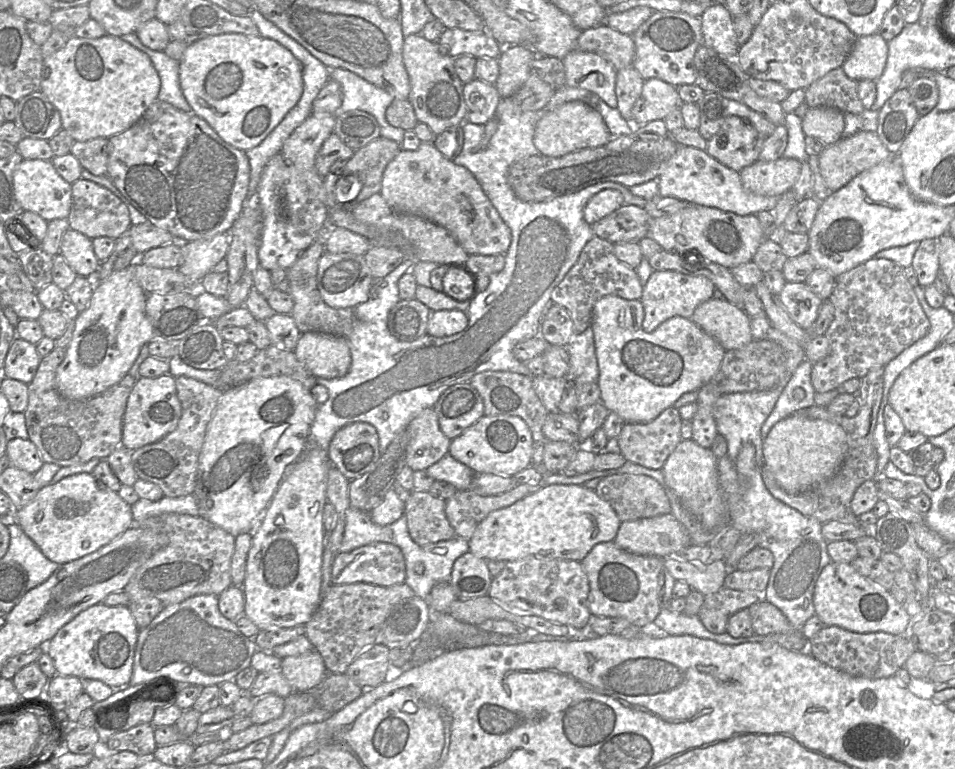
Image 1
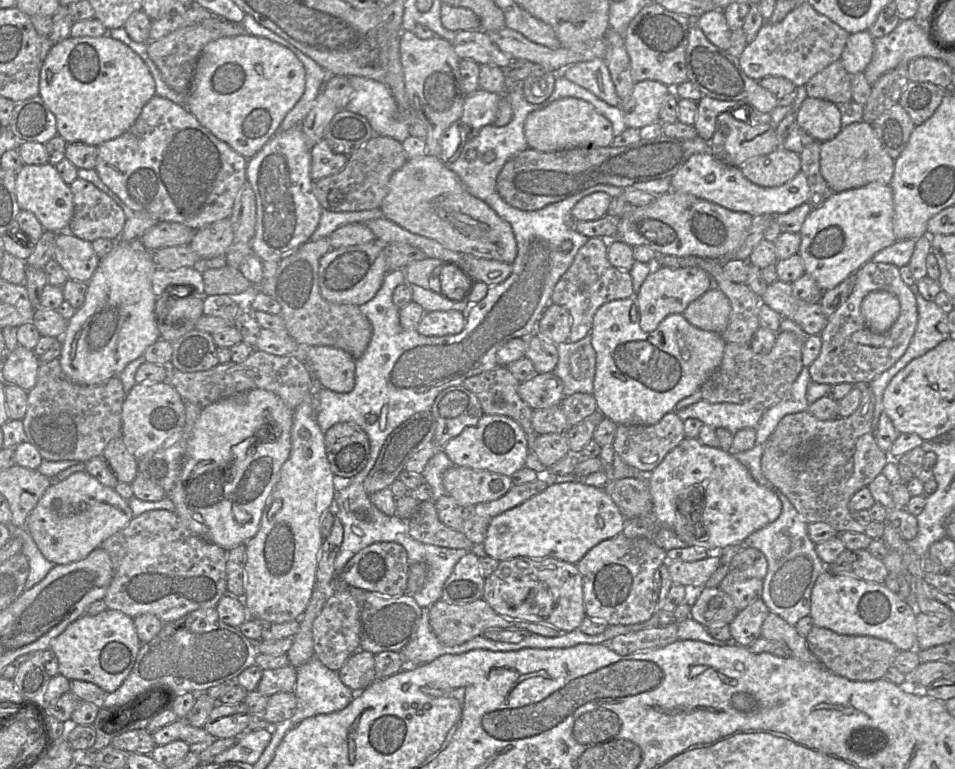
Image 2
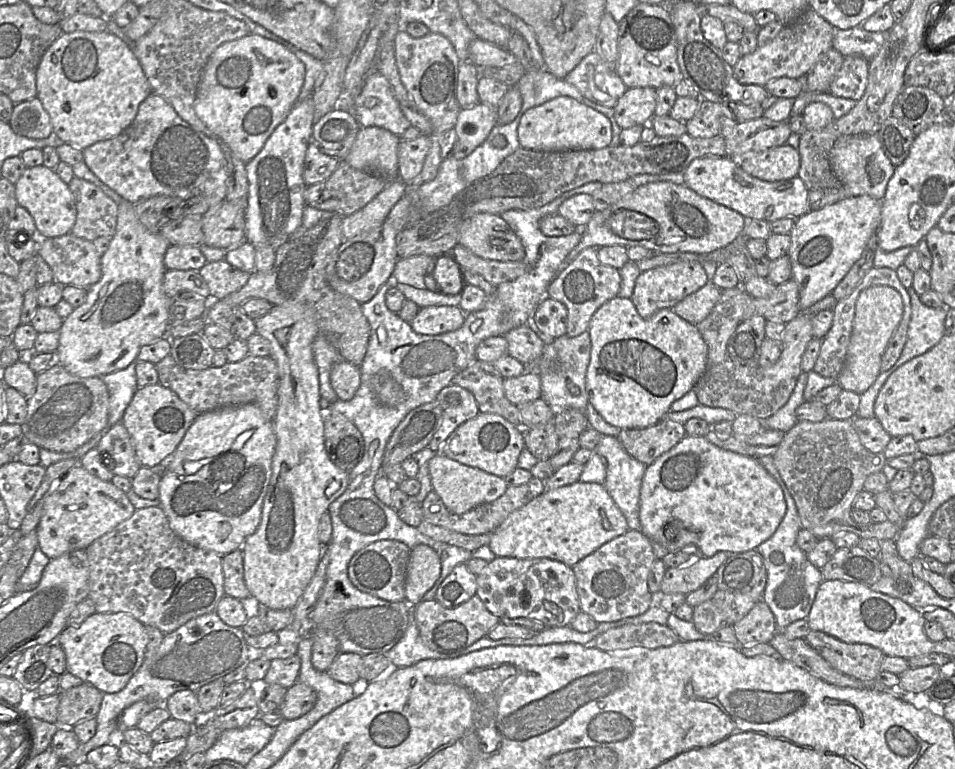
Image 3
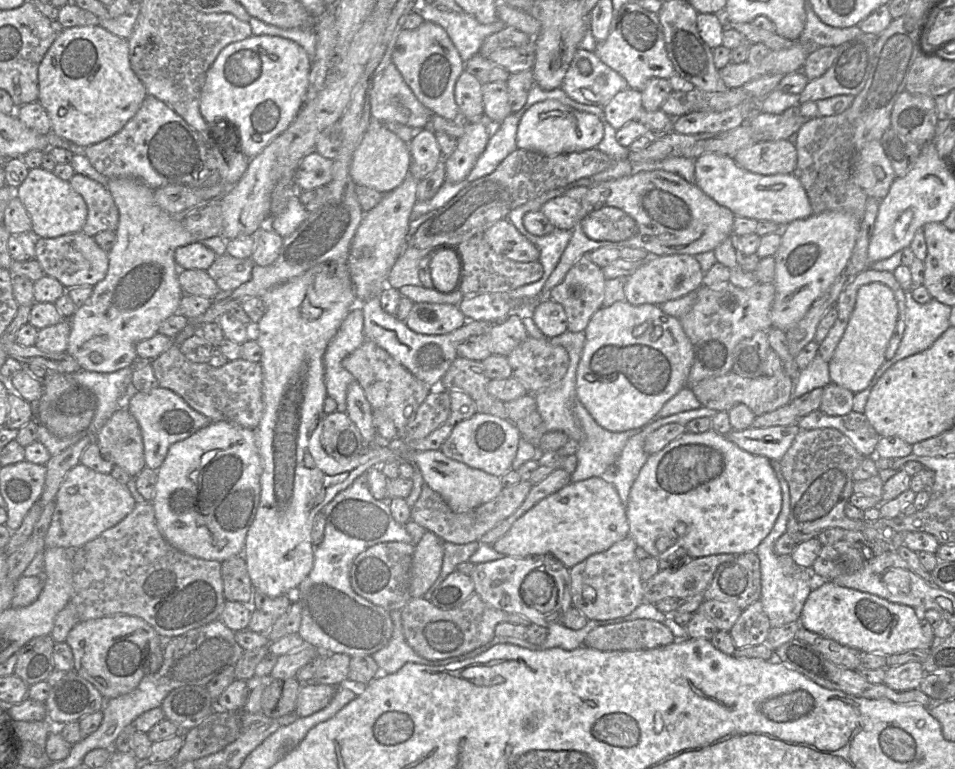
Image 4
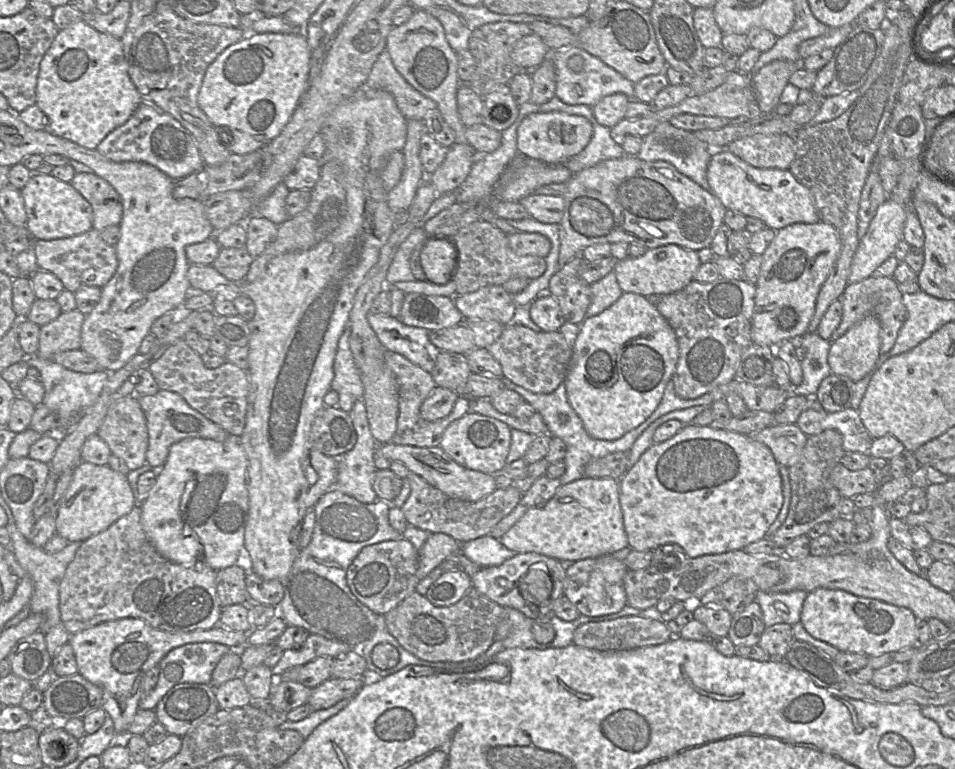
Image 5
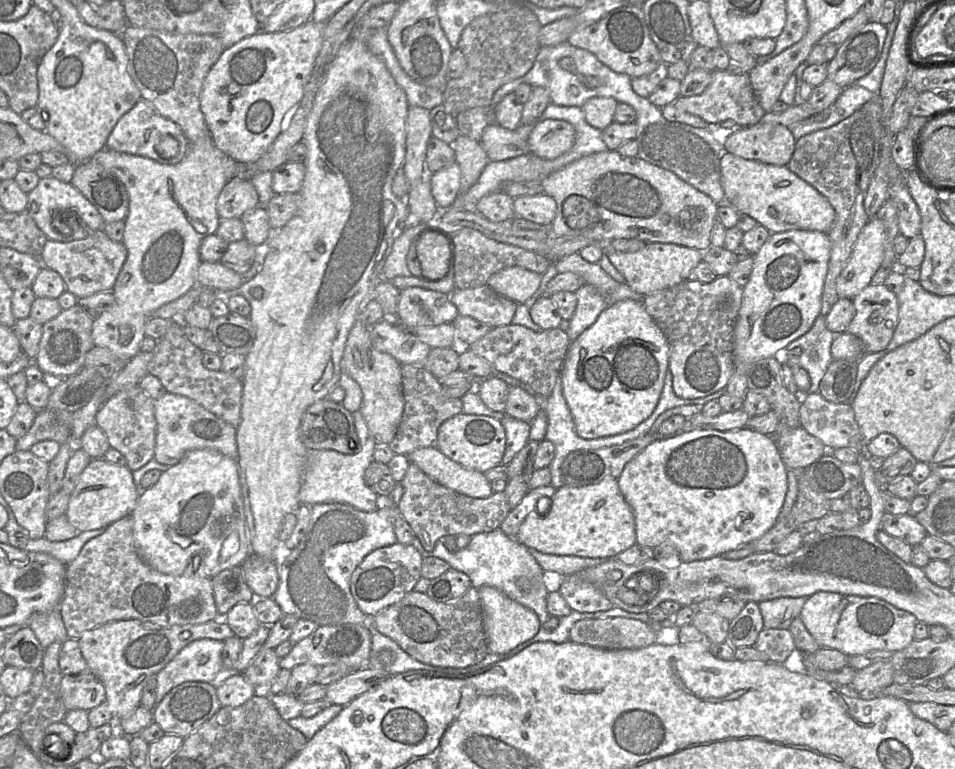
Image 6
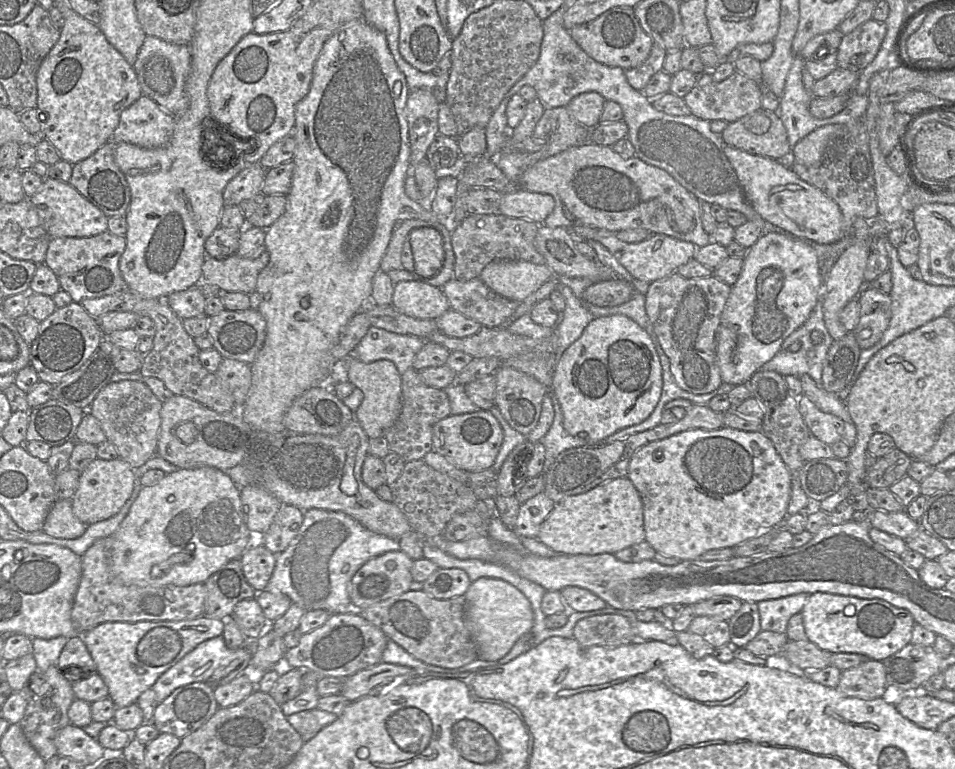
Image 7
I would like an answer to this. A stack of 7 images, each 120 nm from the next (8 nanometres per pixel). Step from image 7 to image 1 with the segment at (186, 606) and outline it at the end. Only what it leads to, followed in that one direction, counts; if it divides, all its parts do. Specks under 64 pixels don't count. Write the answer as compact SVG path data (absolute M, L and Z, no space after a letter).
M165 513L135 522L133 526L150 529L157 533L164 533L168 543L157 550L134 574L124 591L130 601L151 596L158 598L164 605L177 604L184 600L201 594L219 596L226 588L232 585L231 560L235 548L235 537L211 523L201 516L187 514Z

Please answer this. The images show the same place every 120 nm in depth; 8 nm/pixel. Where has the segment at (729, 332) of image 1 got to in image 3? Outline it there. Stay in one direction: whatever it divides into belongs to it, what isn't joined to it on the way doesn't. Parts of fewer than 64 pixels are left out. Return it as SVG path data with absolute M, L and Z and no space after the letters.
M707 282L698 291L687 296L671 309L683 320L696 325L710 314L720 295L721 290L712 282Z

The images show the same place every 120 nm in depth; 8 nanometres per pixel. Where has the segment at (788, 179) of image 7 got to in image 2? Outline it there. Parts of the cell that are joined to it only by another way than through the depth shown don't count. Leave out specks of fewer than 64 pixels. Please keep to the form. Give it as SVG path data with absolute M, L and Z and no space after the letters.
M711 153L693 154L670 180L671 190L692 194L729 210L746 212L752 216L783 214L808 202L809 198L808 180L802 171L784 185L762 187L749 181L740 167L720 161Z

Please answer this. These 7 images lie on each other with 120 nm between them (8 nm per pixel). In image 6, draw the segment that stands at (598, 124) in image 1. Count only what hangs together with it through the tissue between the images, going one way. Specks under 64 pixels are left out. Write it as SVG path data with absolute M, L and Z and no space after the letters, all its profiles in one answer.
M546 119L535 125L527 142L530 153L545 160L552 160L568 152L575 139L575 129L569 122Z

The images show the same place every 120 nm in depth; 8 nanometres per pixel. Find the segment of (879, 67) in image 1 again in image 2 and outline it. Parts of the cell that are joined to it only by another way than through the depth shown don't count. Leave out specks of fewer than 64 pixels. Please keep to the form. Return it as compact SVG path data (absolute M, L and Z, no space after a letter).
M868 31L850 34L841 54L841 62L850 75L863 73L874 51L874 38Z

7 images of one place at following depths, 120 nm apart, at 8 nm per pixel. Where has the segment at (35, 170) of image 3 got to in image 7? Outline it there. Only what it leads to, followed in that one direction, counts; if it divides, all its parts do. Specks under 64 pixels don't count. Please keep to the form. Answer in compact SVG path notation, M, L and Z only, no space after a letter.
M46 177L39 191L29 199L36 207L44 228L51 238L92 237L108 230L108 217L69 182Z

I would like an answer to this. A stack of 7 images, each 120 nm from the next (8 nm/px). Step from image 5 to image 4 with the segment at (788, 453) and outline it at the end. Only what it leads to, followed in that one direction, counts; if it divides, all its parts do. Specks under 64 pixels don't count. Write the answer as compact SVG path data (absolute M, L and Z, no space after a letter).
M797 425L772 426L732 430L725 436L746 452L780 462L799 430Z

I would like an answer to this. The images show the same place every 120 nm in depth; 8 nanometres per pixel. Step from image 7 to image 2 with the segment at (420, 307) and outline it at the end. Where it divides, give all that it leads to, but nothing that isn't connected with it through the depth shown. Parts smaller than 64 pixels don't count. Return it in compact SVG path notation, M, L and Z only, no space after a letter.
M457 310L425 312L416 331L424 336L445 336L460 333L466 314Z

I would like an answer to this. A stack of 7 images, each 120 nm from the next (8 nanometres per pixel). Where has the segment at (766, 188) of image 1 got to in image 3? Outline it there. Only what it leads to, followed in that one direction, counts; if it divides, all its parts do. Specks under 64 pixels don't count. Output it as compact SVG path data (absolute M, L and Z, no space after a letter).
M787 143L748 153L736 161L749 175L769 182L790 180L798 176L800 169L800 154Z

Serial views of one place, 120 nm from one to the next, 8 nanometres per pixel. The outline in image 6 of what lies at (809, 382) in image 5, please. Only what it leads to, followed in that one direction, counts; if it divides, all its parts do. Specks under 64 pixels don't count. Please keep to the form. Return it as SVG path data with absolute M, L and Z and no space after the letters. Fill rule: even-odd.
M819 315L806 334L789 343L784 350L777 351L774 356L781 364L790 368L801 367L808 372L811 381L808 394L819 391L821 379L834 360L831 356L831 345L835 333L826 327L825 319L826 316ZM797 347L802 349L800 356L787 353Z

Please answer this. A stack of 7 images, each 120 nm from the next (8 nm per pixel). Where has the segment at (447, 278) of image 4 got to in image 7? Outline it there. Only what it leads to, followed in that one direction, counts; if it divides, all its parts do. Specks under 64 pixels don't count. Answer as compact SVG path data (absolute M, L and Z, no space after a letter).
M434 227L415 228L409 233L414 258L414 274L419 278L435 276L445 260L443 243Z

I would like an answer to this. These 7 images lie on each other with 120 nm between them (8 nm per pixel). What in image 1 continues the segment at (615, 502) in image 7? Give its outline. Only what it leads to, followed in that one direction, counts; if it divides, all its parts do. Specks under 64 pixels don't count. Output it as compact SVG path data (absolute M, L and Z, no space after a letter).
M550 484L543 485L537 492L508 507L489 513L477 526L468 545L471 553L484 560L508 562L536 556L582 561L596 544L614 541L620 524L621 521L611 505L594 490L575 484Z

